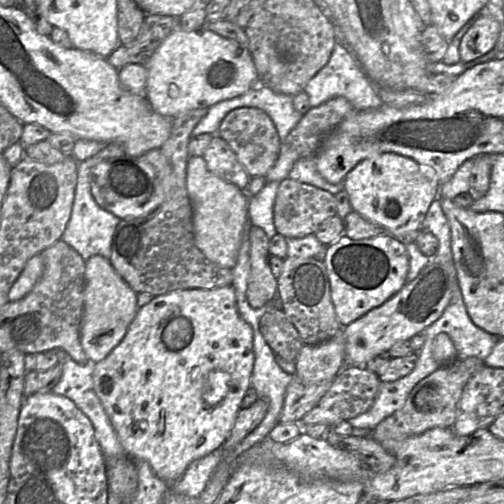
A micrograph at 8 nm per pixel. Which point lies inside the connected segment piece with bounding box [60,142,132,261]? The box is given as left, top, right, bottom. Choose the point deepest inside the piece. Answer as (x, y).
(90, 229)

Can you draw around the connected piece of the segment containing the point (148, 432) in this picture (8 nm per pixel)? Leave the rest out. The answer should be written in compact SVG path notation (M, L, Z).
M225 286L214 289L176 290L154 297L150 303L138 309L119 345L105 359L92 365L92 376L94 391L106 411L125 453L132 460L148 463L154 473L171 486L182 477L192 462L222 448L235 423L243 397L251 387L253 367L253 330L239 314L233 287Z

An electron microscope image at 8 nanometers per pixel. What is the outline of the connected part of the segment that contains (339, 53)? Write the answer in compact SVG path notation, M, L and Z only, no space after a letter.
M335 43L329 61L307 82L303 91L308 94L311 107L317 107L338 96L346 98L356 110L376 109L383 105L375 90L375 85L368 79L359 63L340 43Z

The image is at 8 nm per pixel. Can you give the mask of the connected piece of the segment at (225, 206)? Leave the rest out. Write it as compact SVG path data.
M190 156L187 163L186 186L193 208L195 244L212 263L233 269L248 222L246 191L211 173L202 157Z

